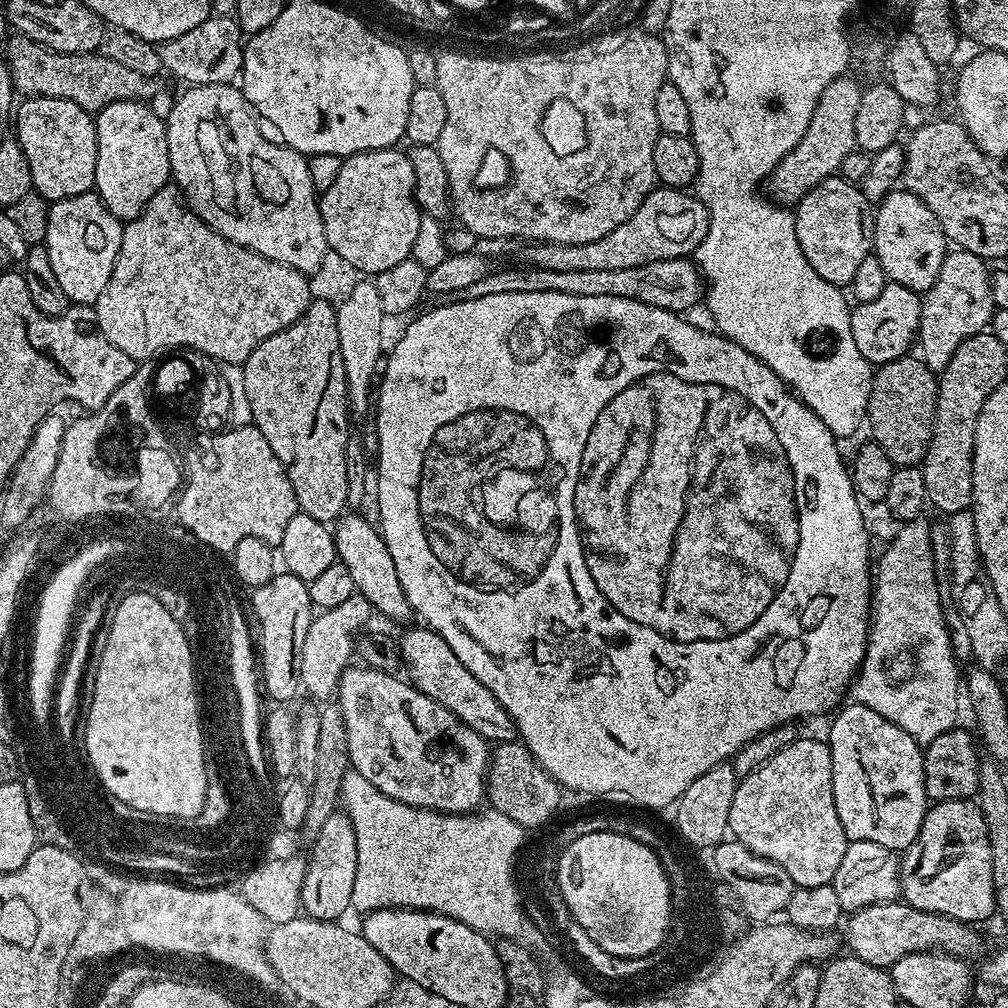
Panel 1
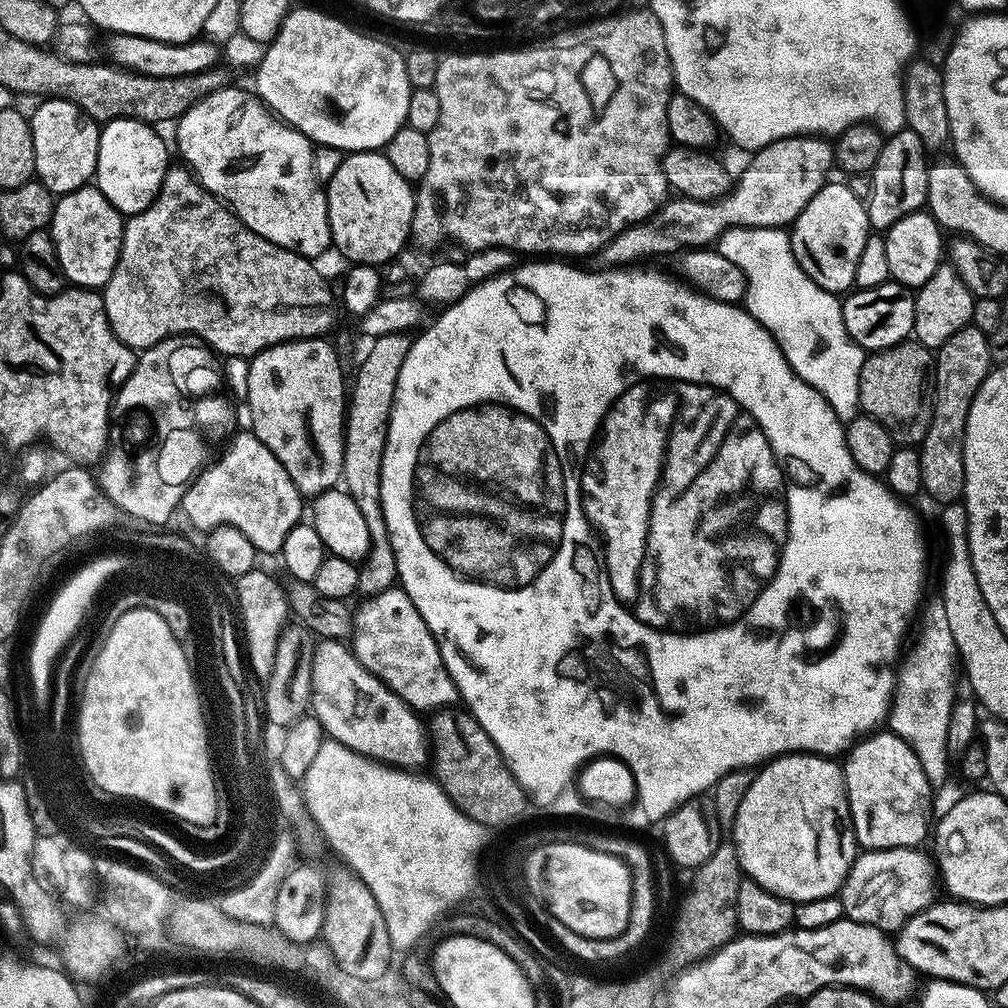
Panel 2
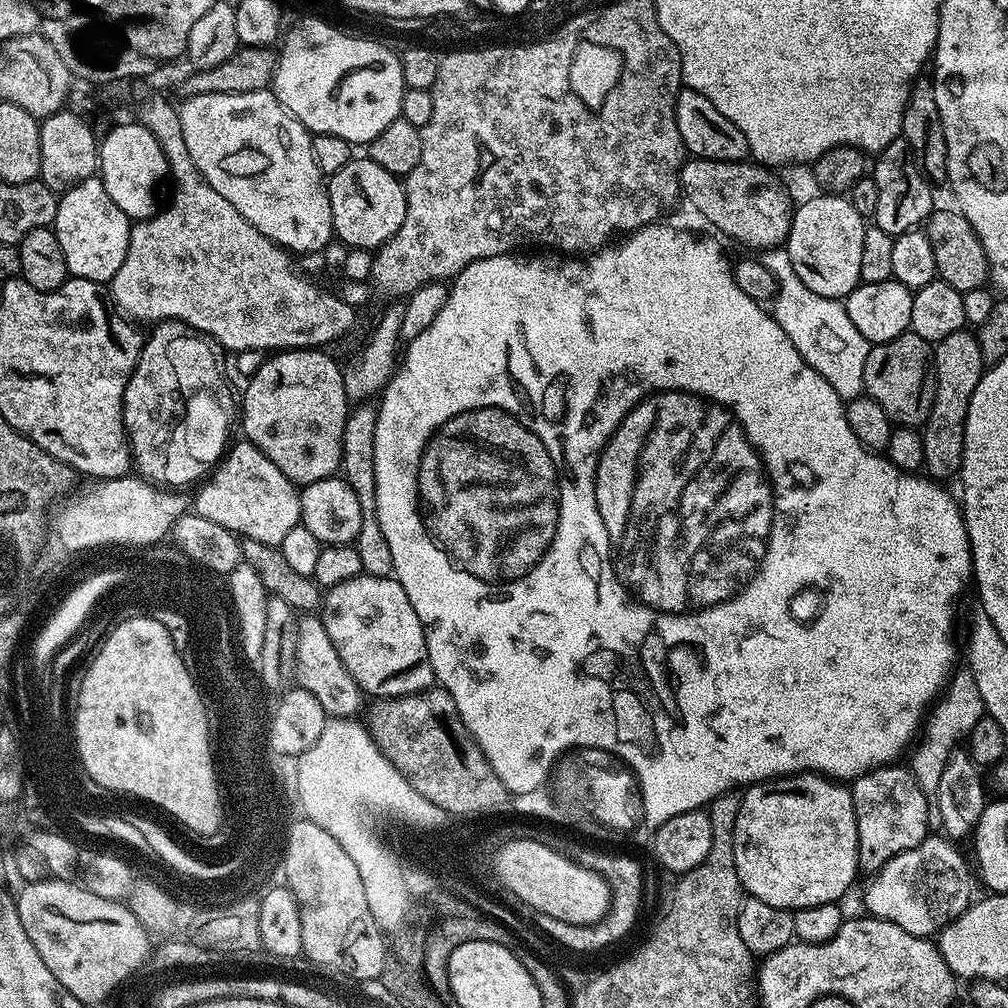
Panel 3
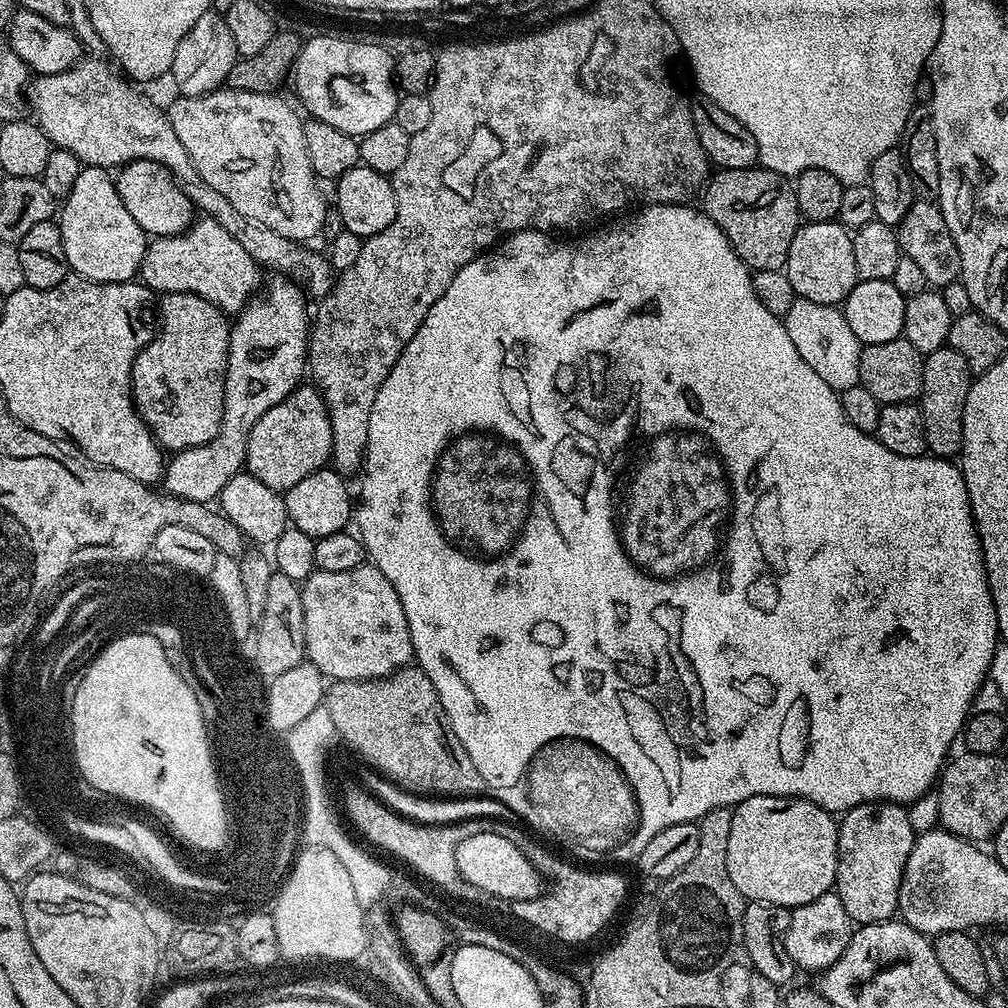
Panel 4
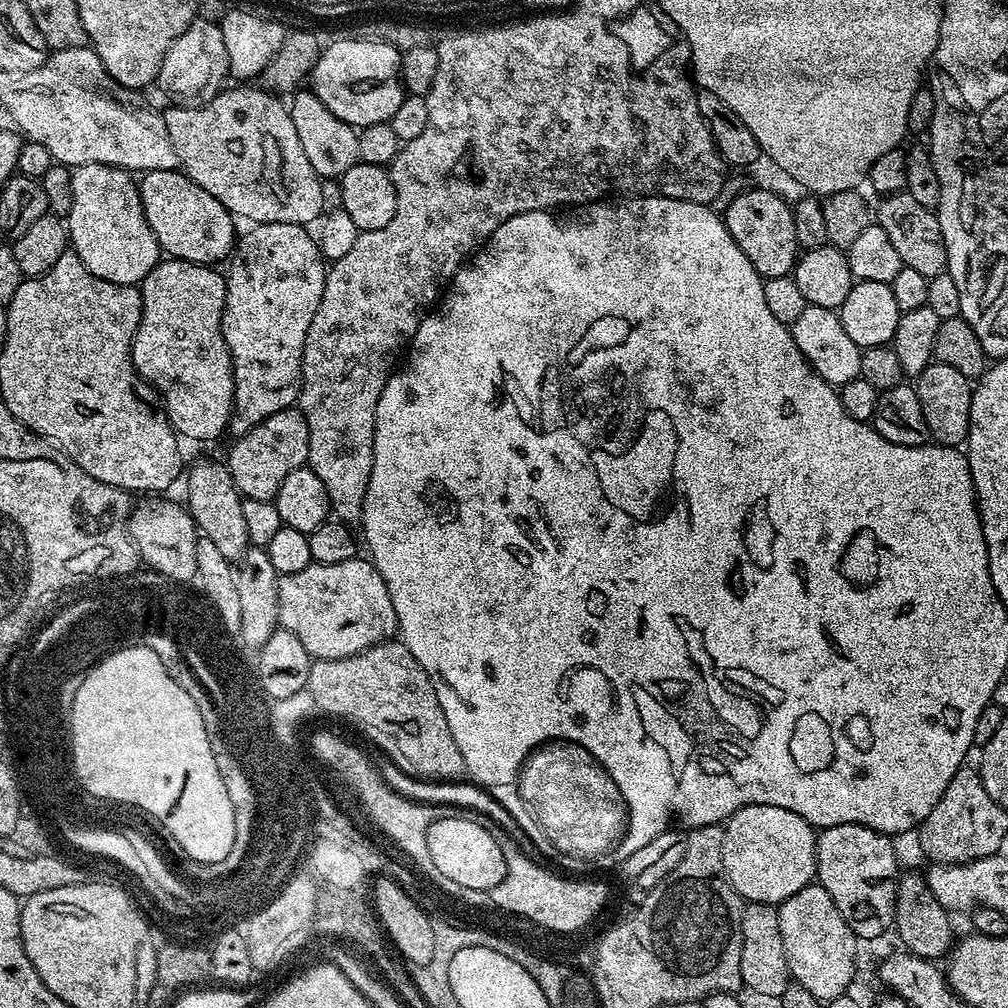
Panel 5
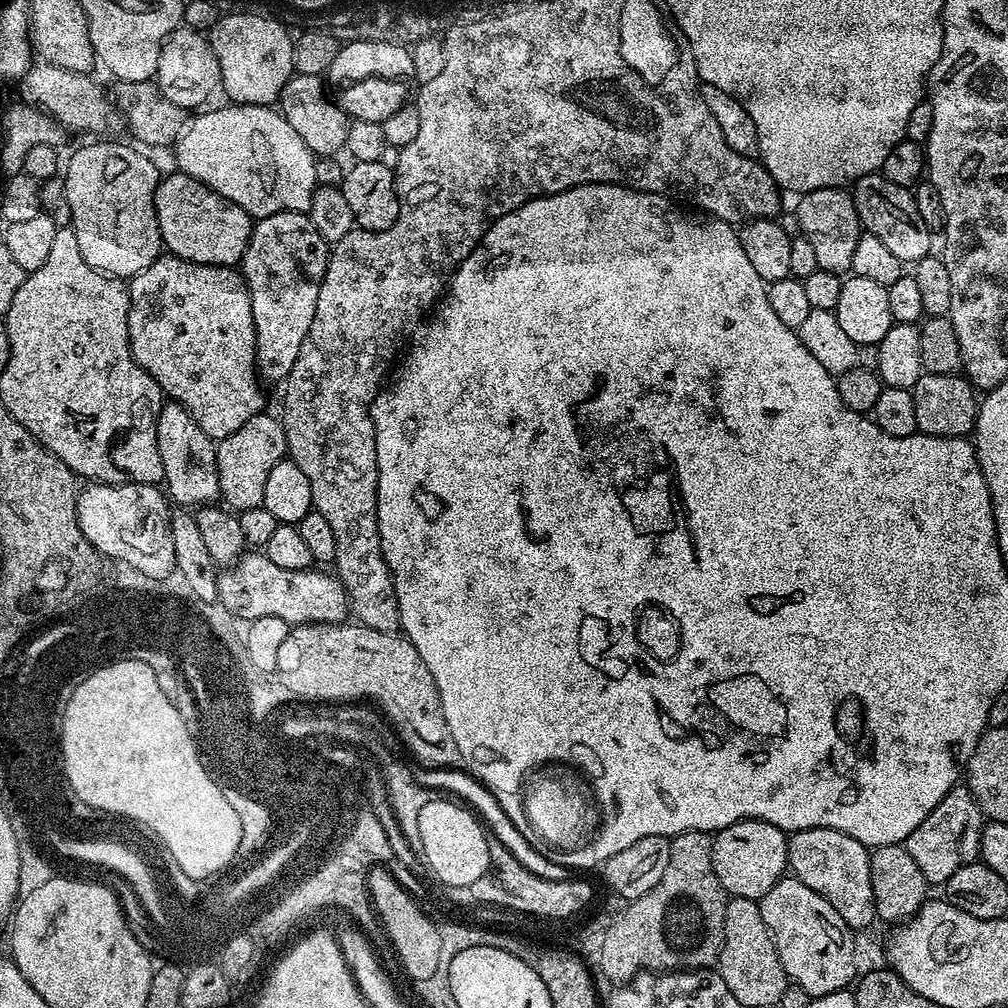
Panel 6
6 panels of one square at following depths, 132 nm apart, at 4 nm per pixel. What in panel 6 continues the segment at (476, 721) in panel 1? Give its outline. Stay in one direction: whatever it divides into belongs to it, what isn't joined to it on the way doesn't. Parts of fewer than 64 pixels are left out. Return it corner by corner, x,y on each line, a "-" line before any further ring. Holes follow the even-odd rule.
252,550
241,556
240,559
227,570
221,571
219,575
217,575
216,585
218,586
218,594
216,595
216,599
219,607
224,607
230,615
237,616
238,619
244,620
243,622
251,622
258,618
266,618
267,616
270,618
282,618
282,622
286,622
289,626
295,626
297,624
339,624
347,621
350,616
350,609
348,607
348,591
341,586
339,579
337,579
335,575
329,574
329,576
327,576
324,572
327,571
313,570
312,568
307,568
306,570
282,570
282,566
278,566
276,563
270,562
270,558
268,556
261,554
259,551

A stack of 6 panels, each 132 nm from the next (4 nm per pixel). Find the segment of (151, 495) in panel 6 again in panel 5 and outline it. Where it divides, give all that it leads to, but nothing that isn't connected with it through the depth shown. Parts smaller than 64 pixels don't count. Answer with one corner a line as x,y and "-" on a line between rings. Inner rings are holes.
187,507
140,508
128,517
128,535
138,549
138,556
152,571
162,571
172,582
192,580
196,575
198,529

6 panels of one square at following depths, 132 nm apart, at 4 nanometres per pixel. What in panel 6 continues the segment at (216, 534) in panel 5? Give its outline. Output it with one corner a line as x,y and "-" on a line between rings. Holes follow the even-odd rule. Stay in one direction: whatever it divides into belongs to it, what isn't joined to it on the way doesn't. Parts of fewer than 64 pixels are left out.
165,402
160,407
156,419
156,433
158,434
158,454
162,458
164,471
163,487
167,495
177,505
208,506
220,500
220,487
218,486
218,468
216,466
216,444
190,418
187,410
178,403

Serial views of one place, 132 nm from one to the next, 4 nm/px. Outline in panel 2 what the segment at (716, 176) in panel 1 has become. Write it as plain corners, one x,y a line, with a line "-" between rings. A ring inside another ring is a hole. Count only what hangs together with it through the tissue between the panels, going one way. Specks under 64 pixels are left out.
728,228
720,235
718,241
718,250
726,258
730,258
730,262
734,262
734,266
738,266
738,270
742,270
744,275
744,297
742,299
743,307
748,309
751,314
772,336
774,342
782,350
782,354
786,358
786,362
790,362
790,366
794,370
794,374
798,374
798,378
802,378
806,383
814,389
818,394
822,394
822,398
826,400
828,405
834,410
834,414
841,422
853,420
860,412
860,395
858,394
858,378
860,371
864,365
865,351
855,344
850,338
850,334
846,330
846,322
842,318
842,304
838,299
837,293
822,290
822,286
818,286
818,282
814,282
805,272
802,272
798,265
792,259
792,237
784,228

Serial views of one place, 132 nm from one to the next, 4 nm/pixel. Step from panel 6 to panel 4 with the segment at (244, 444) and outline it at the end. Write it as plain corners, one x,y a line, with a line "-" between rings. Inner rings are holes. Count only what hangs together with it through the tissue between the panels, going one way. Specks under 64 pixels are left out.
296,388
278,406
270,406
258,426
250,430
250,442
246,450
246,471
258,482
270,486
270,490
286,493
290,486
302,482
306,474
314,474
329,463
332,454
332,431
328,408
319,388

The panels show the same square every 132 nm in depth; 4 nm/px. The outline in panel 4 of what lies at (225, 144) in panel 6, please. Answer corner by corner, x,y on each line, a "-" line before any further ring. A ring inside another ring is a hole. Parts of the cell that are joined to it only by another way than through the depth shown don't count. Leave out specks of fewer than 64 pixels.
217,90
205,96
177,95
175,99
176,101
174,101
169,108
166,108
168,121
174,126
174,134
178,134
182,146
186,146
186,154
190,154
194,166
198,166
198,174
202,174
202,178
206,178
206,182
210,182
210,186
214,186
214,190
218,190
218,194
222,194
242,214
246,214
246,218
250,218
262,226
270,226
270,230
275,230
277,234
282,234
282,238
308,242
311,241
311,236
319,234
320,227
323,226
324,219
327,218
328,212
330,216
330,208
329,205
328,208
324,205
324,196
320,193
320,187
322,187
321,181
318,179
314,169
310,166
310,154
306,154
306,138
304,137
305,121
303,119
300,120
301,113
299,111
296,113
295,110
280,97
280,94
270,92

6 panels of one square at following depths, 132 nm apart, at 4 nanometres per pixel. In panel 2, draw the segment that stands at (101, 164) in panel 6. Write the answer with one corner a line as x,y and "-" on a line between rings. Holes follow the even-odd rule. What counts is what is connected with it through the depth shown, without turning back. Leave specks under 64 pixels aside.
94,186
67,192
56,200
50,235
58,250
58,262
64,271
65,281
69,285
103,289
110,274
114,274
114,266
120,257
124,221
125,217
120,215
120,211

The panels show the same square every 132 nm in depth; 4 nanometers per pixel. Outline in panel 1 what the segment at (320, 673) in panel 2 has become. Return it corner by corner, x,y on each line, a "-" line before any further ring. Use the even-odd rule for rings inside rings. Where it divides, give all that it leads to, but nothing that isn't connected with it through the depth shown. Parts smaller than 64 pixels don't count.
349,666
344,669
343,674
340,675
340,684
337,686
335,694
335,699
340,706
340,717
346,726
346,738
350,742
349,765
355,772
362,774
362,778
366,778
366,782
370,782
370,786
382,790
382,794
386,794
403,804
409,804
415,808
429,808
431,812
447,812
449,814
475,813
481,807
479,804
483,805
486,800
486,781
490,763
489,741
478,735
474,730
470,730
470,726
463,724
457,716
450,714
450,710
446,710
446,706
438,706
438,702
434,702
434,698
426,698
426,694
422,694
407,679
391,672
379,672
367,666
359,667

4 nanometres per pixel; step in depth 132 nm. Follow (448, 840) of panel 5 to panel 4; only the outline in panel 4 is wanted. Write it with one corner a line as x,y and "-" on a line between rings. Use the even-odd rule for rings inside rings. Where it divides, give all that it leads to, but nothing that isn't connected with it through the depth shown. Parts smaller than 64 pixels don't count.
479,832
474,837
466,838
458,846
459,867
463,877
467,877
480,890
488,891
498,899
511,902
513,900
532,900
541,895
542,877
535,866
514,846
514,842
506,842
502,834

